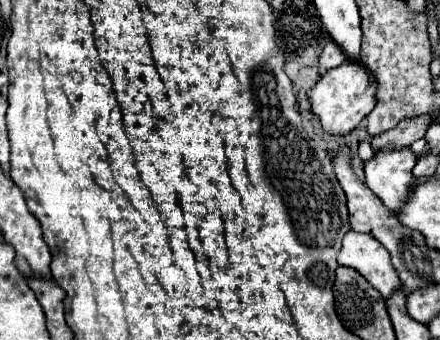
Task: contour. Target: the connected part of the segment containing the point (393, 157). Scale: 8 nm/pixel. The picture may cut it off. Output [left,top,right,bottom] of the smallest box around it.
[363,147,417,211]

